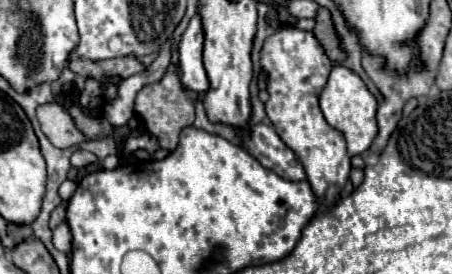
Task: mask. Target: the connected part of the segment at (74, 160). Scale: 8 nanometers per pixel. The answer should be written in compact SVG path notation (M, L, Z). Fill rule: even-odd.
M77 149L75 153L73 153L73 157L71 157L71 165L73 167L87 167L87 165L91 165L91 163L95 163L95 155L93 153L89 153L89 151L83 151L83 149Z

